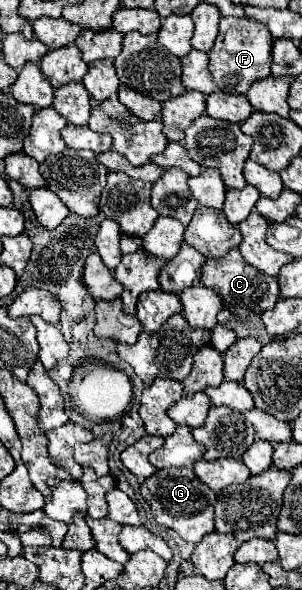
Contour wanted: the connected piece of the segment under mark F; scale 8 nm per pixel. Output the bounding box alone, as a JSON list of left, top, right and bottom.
[209,16,273,94]

